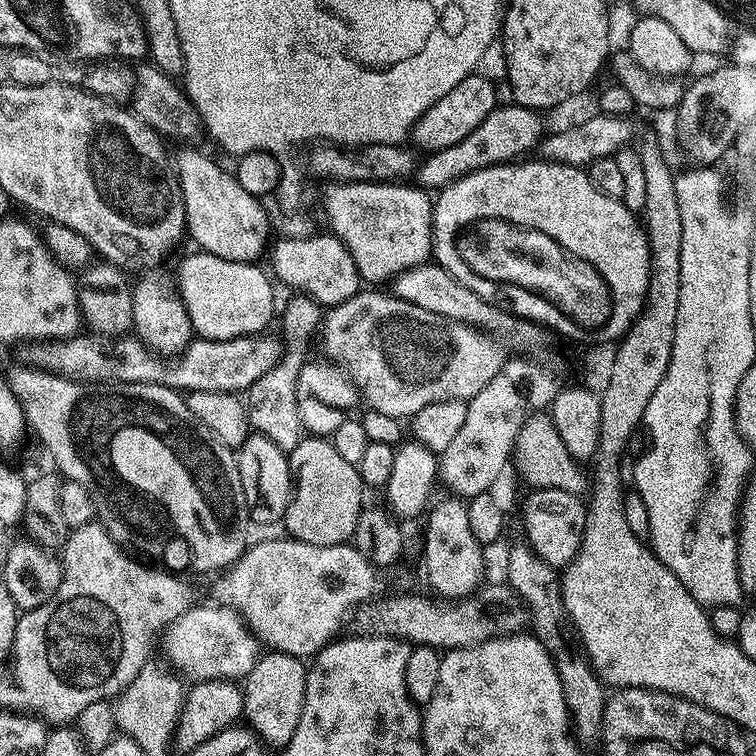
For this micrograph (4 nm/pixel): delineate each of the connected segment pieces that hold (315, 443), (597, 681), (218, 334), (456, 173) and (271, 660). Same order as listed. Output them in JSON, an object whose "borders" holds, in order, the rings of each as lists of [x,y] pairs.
{"borders":[[[[308,434],[301,439],[297,446],[293,448],[288,458],[288,465],[292,467],[292,475],[294,477],[294,495],[290,503],[288,503],[288,509],[284,515],[282,521],[282,528],[285,528],[287,535],[293,540],[301,540],[302,542],[310,542],[310,546],[334,546],[335,544],[347,544],[353,538],[352,535],[357,535],[358,526],[360,522],[360,513],[364,511],[366,507],[366,501],[364,501],[364,495],[366,495],[366,489],[362,478],[360,477],[360,469],[355,464],[351,464],[346,459],[342,458],[341,454],[338,454],[338,450],[335,449],[333,441],[331,439],[318,436],[315,434]]],[[[521,542],[509,550],[506,583],[524,601],[530,615],[531,631],[538,638],[538,642],[542,642],[546,654],[550,654],[550,658],[556,663],[558,678],[562,682],[562,694],[566,698],[568,714],[572,718],[572,727],[575,735],[584,741],[591,736],[601,735],[606,685],[588,661],[588,651],[568,616],[564,595],[560,589],[561,579],[561,573],[551,568],[527,543]]],[[[192,250],[192,253],[190,253],[189,256],[185,258],[184,262],[180,266],[180,276],[178,275],[178,291],[180,293],[180,298],[183,300],[184,305],[186,306],[186,310],[192,319],[193,333],[195,333],[199,339],[233,340],[239,336],[254,336],[263,333],[265,329],[267,329],[264,327],[266,327],[267,324],[271,322],[272,315],[274,315],[276,312],[276,292],[274,289],[272,289],[272,284],[274,285],[273,277],[269,275],[267,271],[264,273],[263,270],[259,268],[260,266],[261,265],[256,262],[251,264],[247,264],[246,262],[230,262],[226,258],[218,258],[214,254],[210,254],[209,252],[205,252],[203,250]]],[[[515,102],[501,103],[471,134],[466,134],[462,142],[446,146],[446,150],[427,155],[418,166],[418,184],[425,190],[439,190],[454,184],[464,176],[474,174],[483,168],[493,168],[495,164],[506,164],[527,157],[528,151],[535,149],[546,135],[544,120],[535,108],[523,108]]],[[[275,650],[265,651],[257,659],[254,670],[250,670],[250,674],[243,677],[243,719],[265,745],[283,750],[290,738],[294,738],[294,730],[298,730],[298,718],[302,718],[307,677],[308,670],[301,657]]]]}

